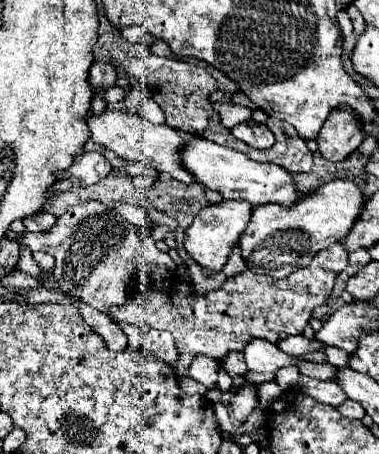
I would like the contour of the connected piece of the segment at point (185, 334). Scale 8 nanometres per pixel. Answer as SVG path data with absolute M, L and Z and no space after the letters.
M335 244L327 250L321 250L309 266L295 270L287 278L273 280L269 276L259 276L251 270L245 270L233 278L227 278L221 288L207 294L199 294L191 282L177 276L151 278L143 274L135 284L135 294L131 294L125 304L111 306L107 316L113 322L125 322L133 326L145 322L151 328L169 330L181 350L181 358L175 364L175 370L179 376L185 376L197 354L223 360L231 350L243 350L251 338L277 342L277 338L303 334L313 310L329 298L337 274L347 264L347 248L343 244Z

